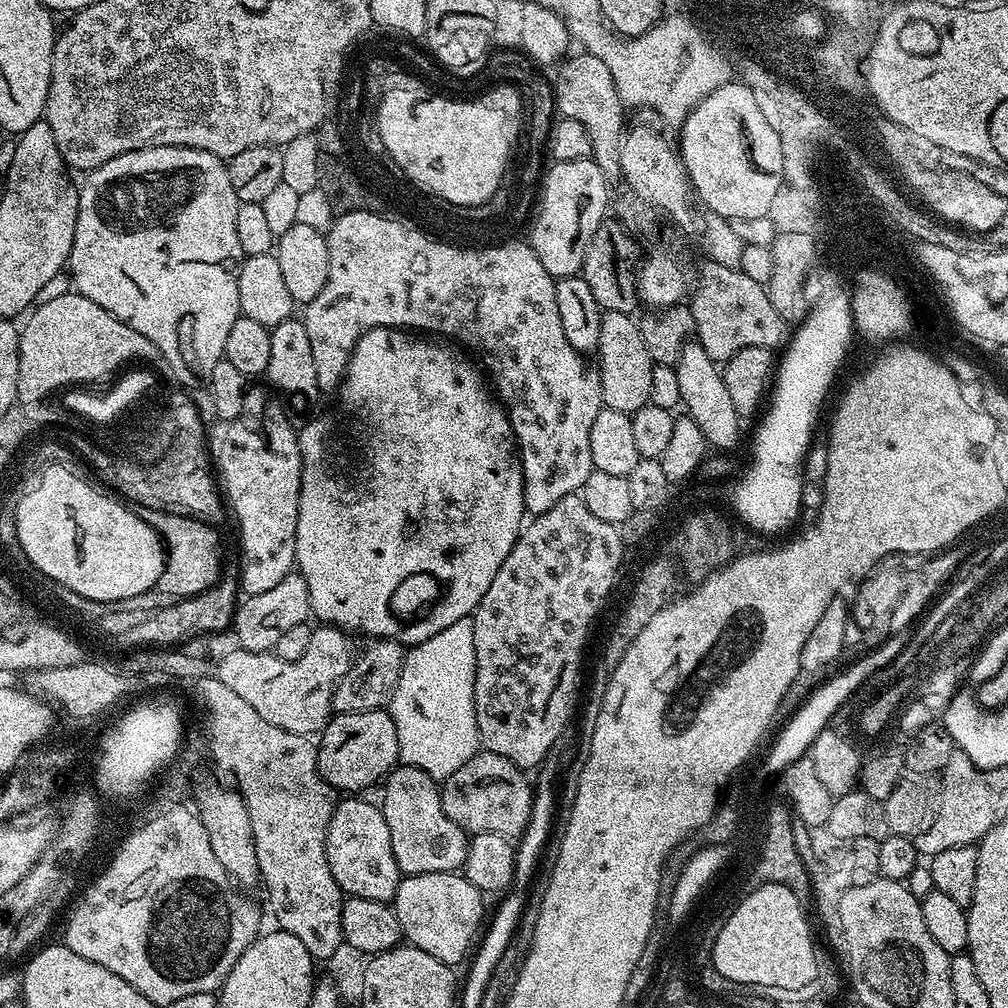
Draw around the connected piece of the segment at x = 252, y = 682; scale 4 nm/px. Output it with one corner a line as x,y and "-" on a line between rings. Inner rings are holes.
319,625
312,630
306,652
298,660
288,661
274,652
246,651
240,647
215,665
214,675
258,710
266,722
299,736
311,737
319,733
333,715
332,695
354,659
350,640
343,629

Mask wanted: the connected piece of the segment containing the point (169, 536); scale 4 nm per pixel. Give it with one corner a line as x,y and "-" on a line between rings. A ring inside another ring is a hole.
159,508
147,509
143,517
144,521
159,534
166,549
164,569
156,580
157,589
177,598
187,598
215,586
222,575
222,565
220,566
220,536
213,525
195,520
191,514

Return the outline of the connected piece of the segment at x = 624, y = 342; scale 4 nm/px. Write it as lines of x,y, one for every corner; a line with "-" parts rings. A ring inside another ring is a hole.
604,312
600,318
598,346
595,351
595,355
600,356
598,367
604,407
629,414
650,401
650,374
653,365
646,350
646,342
640,333
639,323
632,319
627,312

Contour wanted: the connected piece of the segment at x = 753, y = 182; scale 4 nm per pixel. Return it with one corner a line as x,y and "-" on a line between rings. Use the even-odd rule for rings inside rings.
736,82
723,84
721,88
714,90
709,94
697,108
693,108
692,113
690,113
683,122
682,131
684,131
684,137
681,138
680,144
678,140
678,148
682,153
684,171
688,173
688,183
691,191
695,193
695,195
697,192
697,194
700,195
701,202
704,203
714,215
716,215
713,217
719,218
724,222
729,222
731,220
737,220
738,218
762,218
773,211
771,209
772,203
775,202
776,195
778,195
778,200
778,197
782,192
782,185
785,183
785,170
778,170
778,166
774,164
774,158
772,158
772,164
770,164
770,158
768,158
768,160
766,160
766,158
758,158
758,160
756,160
756,158
748,156
748,150
736,150

